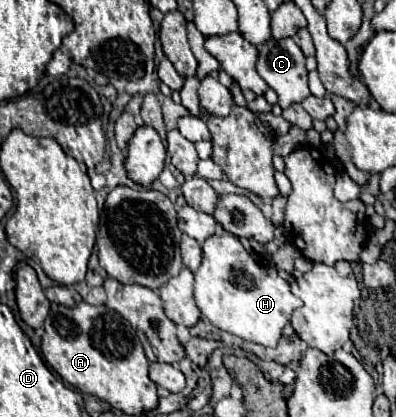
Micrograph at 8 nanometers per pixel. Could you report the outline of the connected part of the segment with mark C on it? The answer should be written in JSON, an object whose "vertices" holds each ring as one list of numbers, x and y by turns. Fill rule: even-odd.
{"vertices":[[270,38,258,46,258,52,258,74,274,88,282,108,310,96,304,54,292,38]]}

